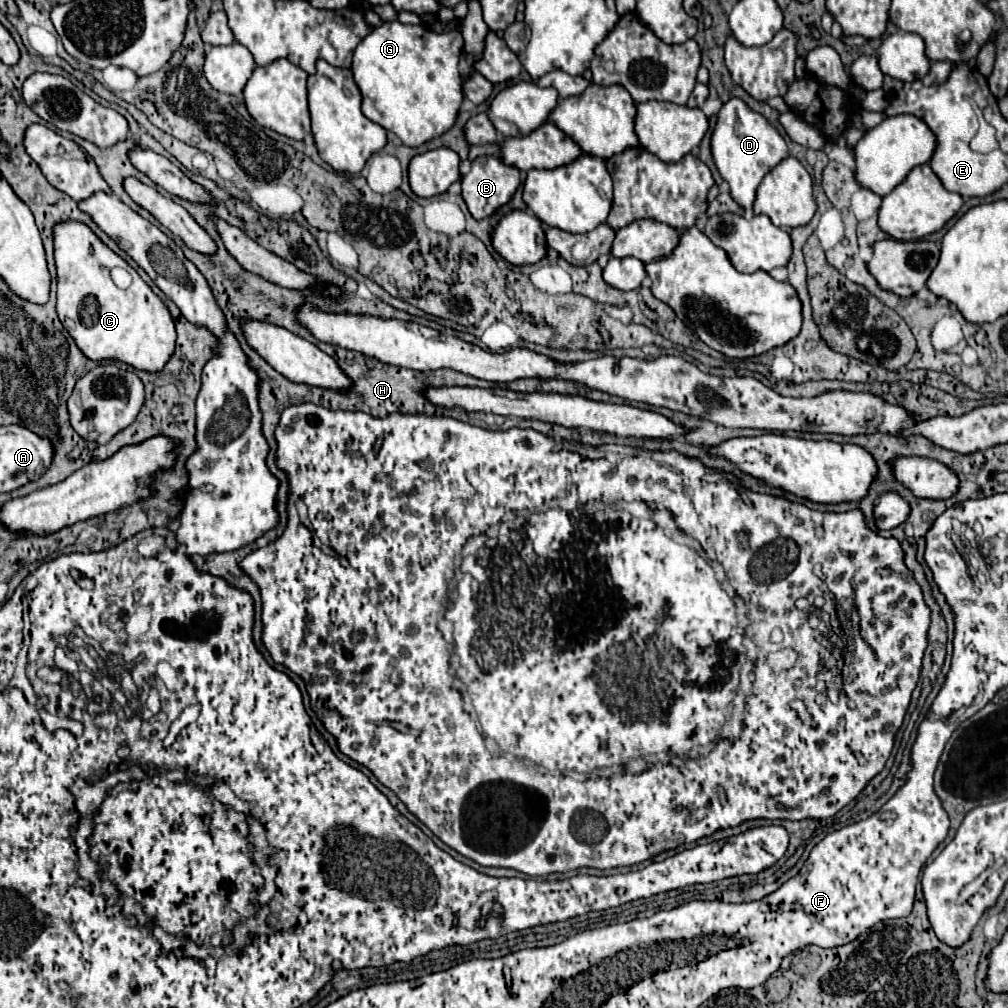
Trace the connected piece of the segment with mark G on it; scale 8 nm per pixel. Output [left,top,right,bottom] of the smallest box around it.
[352,20,464,146]

